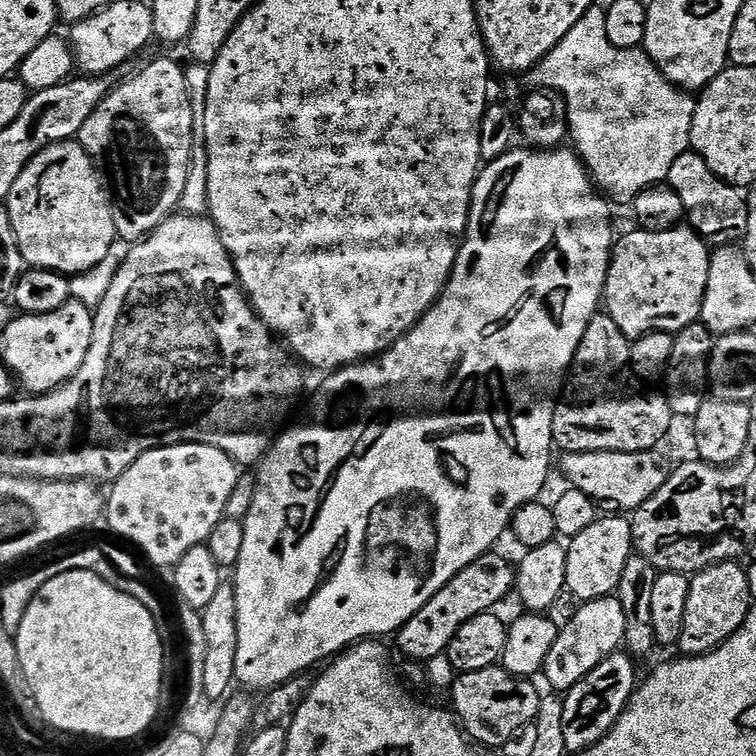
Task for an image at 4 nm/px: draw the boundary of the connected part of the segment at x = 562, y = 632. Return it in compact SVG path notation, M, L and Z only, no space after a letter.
M616 595L603 596L597 600L585 600L580 609L568 620L568 625L561 627L556 634L554 646L550 646L550 654L546 654L546 662L542 676L548 679L552 688L557 688L560 694L566 694L598 662L602 662L610 654L614 654L624 643L626 634L626 614L622 611L622 602Z

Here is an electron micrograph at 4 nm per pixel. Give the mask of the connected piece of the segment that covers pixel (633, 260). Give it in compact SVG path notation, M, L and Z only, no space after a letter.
M677 226L667 228L661 232L650 232L647 230L635 230L636 232L628 232L624 237L615 241L612 249L612 261L608 267L608 277L604 283L603 307L606 309L607 316L614 318L614 322L618 322L618 330L622 330L622 334L629 338L645 336L647 332L681 332L686 326L697 323L702 310L702 302L706 294L706 282L710 274L710 248L704 243L703 238L692 229L691 226Z

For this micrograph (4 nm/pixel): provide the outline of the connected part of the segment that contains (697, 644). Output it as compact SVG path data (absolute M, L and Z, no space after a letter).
M739 563L712 564L690 579L690 598L686 598L686 618L682 618L679 651L684 656L701 656L726 642L746 622L748 609L753 607L745 569Z

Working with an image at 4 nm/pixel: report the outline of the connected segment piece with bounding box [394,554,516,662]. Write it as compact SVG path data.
M496 555L480 556L470 562L470 566L450 578L450 582L446 582L446 586L442 586L442 590L438 590L438 594L434 594L434 598L430 598L430 602L426 602L426 606L422 606L418 614L414 614L414 618L407 620L394 633L396 648L402 655L409 656L408 660L412 662L426 662L430 658L438 658L438 654L447 652L454 634L458 634L460 627L470 622L470 618L495 609L495 604L500 604L508 595L513 595L516 568Z

